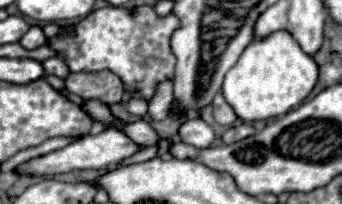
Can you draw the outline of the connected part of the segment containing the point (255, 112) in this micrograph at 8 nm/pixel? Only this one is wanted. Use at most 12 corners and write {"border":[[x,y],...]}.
{"border":[[289,32],[253,40],[223,80],[243,122],[297,108],[319,68]]}

